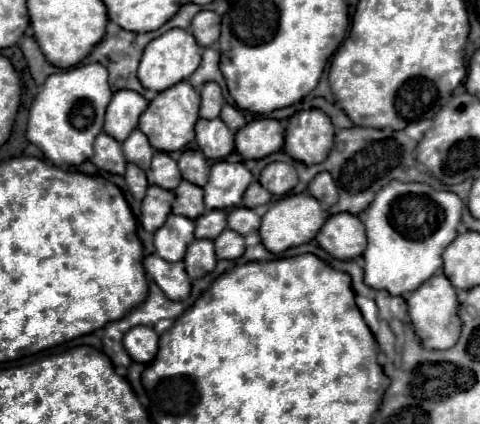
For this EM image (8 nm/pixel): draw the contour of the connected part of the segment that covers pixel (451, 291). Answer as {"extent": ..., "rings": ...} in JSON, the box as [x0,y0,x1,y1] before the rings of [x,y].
{"extent":[407,274,461,350],"rings":[[[443,274],[431,276],[427,282],[423,282],[423,286],[419,286],[415,292],[411,292],[407,306],[409,306],[411,324],[413,324],[413,328],[425,348],[447,350],[447,348],[455,346],[459,332],[461,332],[461,320],[457,316],[459,302],[455,296],[455,288],[451,286],[451,282]]]}

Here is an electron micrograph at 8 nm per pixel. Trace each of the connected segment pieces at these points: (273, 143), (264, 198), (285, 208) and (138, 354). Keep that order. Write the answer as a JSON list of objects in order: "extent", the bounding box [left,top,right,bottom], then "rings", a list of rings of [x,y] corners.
[{"extent":[235,118,283,160],"rings":[[[257,118],[237,130],[235,150],[243,160],[265,158],[283,148],[283,126],[273,118]]]},{"extent":[243,182,271,208],"rings":[[[253,182],[243,196],[245,208],[257,208],[257,206],[263,206],[263,204],[269,204],[269,202],[271,202],[271,192],[267,192],[259,182]]]},{"extent":[259,192,327,254],"rings":[[[303,192],[303,194],[289,194],[281,200],[277,200],[275,204],[271,204],[271,208],[267,210],[267,214],[263,216],[259,234],[263,238],[263,246],[273,252],[273,254],[281,254],[293,246],[301,246],[305,242],[311,242],[315,238],[315,234],[319,232],[319,228],[323,226],[327,218],[327,212],[321,208],[319,202],[315,202],[315,198],[311,198],[311,194]]]},{"extent":[123,326,159,364],"rings":[[[135,326],[123,336],[123,346],[133,362],[149,364],[159,350],[159,334],[151,326]]]}]

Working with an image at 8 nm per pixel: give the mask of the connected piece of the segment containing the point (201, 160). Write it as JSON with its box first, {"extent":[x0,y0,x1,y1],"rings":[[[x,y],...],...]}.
{"extent":[179,150,209,186],"rings":[[[185,150],[179,158],[179,170],[181,170],[183,178],[189,180],[191,184],[197,184],[197,186],[207,184],[209,162],[201,150]]]}

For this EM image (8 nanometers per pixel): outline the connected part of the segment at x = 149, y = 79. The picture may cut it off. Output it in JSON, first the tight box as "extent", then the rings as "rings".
{"extent":[139,28,203,92],"rings":[[[173,28],[147,44],[143,58],[141,58],[141,64],[139,64],[139,82],[147,90],[163,92],[171,86],[175,86],[177,82],[187,80],[201,64],[201,54],[203,54],[203,48],[195,42],[195,38],[189,30]]]}

